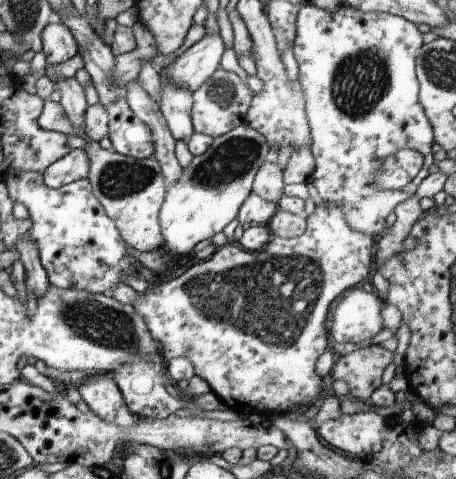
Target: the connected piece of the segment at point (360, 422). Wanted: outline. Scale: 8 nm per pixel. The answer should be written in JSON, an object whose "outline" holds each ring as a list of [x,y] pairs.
{"outline":[[[358,412],[356,415],[343,414],[342,418],[322,423],[322,440],[332,444],[346,454],[367,460],[383,449],[385,419],[374,412]]]}

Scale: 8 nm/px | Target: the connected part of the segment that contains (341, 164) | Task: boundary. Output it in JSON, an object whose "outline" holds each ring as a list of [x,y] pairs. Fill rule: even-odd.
{"outline":[[[307,1],[300,5],[295,27],[295,41],[292,47],[294,58],[297,60],[299,66],[298,81],[301,84],[305,96],[305,115],[311,138],[310,148],[315,160],[315,171],[311,176],[314,178],[313,185],[316,187],[316,190],[318,190],[319,196],[321,196],[326,203],[339,206],[339,209],[343,212],[343,216],[351,229],[361,232],[362,234],[367,234],[374,239],[375,236],[378,236],[378,234],[387,227],[386,218],[388,218],[388,214],[401,202],[404,202],[407,198],[415,194],[418,185],[430,174],[428,168],[430,168],[430,165],[433,163],[434,153],[432,153],[432,146],[434,146],[435,143],[433,126],[430,120],[428,120],[424,107],[419,99],[419,80],[415,69],[417,52],[424,44],[422,42],[422,33],[417,25],[400,15],[379,12],[365,13],[344,4],[341,4],[336,12],[329,12]],[[402,149],[410,149],[419,152],[424,157],[423,167],[406,187],[402,187],[401,189],[384,189],[379,187],[376,182],[376,176],[378,170],[383,165],[383,160]]]}

